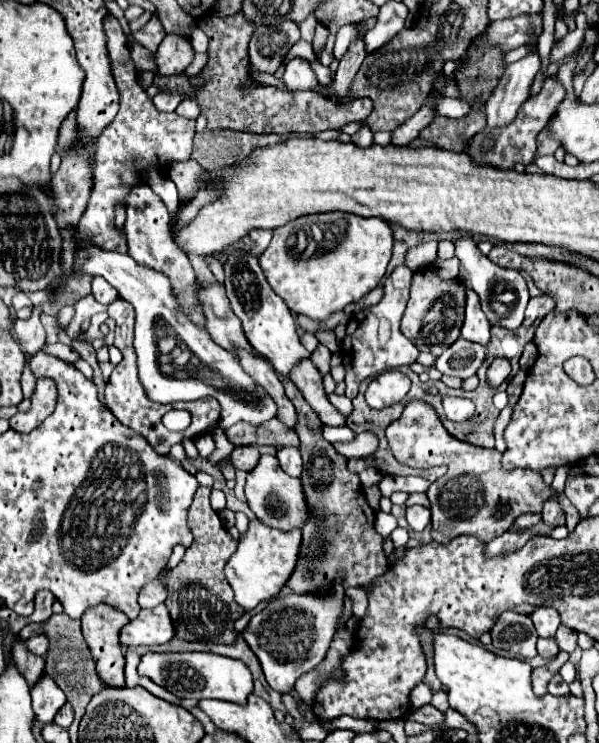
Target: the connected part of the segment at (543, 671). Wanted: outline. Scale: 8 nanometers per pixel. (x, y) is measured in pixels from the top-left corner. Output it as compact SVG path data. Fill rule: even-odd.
M560 651L558 654L563 654L562 659L555 659L548 664L548 667L536 667L532 669L532 689L536 695L546 695L546 685L550 681L550 677L553 677L558 673L559 669L569 660L569 654Z

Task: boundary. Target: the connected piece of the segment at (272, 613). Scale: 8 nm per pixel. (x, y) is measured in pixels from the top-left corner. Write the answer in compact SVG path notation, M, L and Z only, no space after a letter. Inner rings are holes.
M340 585L332 591L332 597L312 595L284 595L270 603L264 611L252 615L244 629L244 639L260 659L268 685L278 693L290 693L294 683L304 673L312 671L324 657L336 631L336 619L342 613L344 591Z

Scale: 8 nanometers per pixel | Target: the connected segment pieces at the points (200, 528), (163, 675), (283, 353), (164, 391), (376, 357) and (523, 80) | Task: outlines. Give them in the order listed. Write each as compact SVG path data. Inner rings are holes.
M198 487L192 505L188 509L188 523L192 523L194 541L186 549L186 555L174 569L160 571L158 579L166 583L168 597L164 605L170 611L174 633L184 641L200 641L200 643L224 643L230 645L238 639L238 631L234 623L244 615L244 609L236 605L232 587L224 579L222 567L228 561L230 553L236 551L236 541L230 539L226 525L218 517L218 513L210 507L210 487Z
M146 653L138 665L138 673L150 677L154 683L180 699L224 699L246 705L254 691L252 673L242 661L214 653ZM172 665L176 665L176 671L170 671Z
M228 245L224 249L226 253L226 263L224 263L224 287L226 287L226 295L230 299L232 311L240 317L246 339L250 341L250 345L264 357L268 357L274 365L274 369L282 375L288 375L288 371L294 367L294 363L302 357L310 357L310 353L300 345L298 341L298 333L296 333L296 321L288 309L288 305L284 303L282 297L278 297L268 281L266 275L258 263L258 257L252 257L250 253L244 253L242 249L234 249L232 245Z
M78 233L76 245L74 277L104 277L120 293L120 297L130 301L136 309L134 349L138 355L140 383L148 399L168 405L176 401L202 399L206 395L216 397L222 405L222 429L228 429L238 421L248 421L250 425L258 427L264 421L276 417L274 401L258 385L252 385L252 379L240 369L238 359L216 345L204 329L192 325L192 321L184 317L166 275L138 265L130 255L104 251L90 241L82 241Z
M406 265L396 267L388 279L384 281L384 297L378 305L372 305L356 315L350 317L348 325L346 325L346 337L342 339L342 365L346 369L346 397L354 399L358 393L358 385L368 377L368 375L378 375L381 373L401 367L402 365L410 365L416 363L420 351L418 347L406 339L400 333L400 319L402 313L406 309L406 301L408 301L408 289L410 289L410 281L414 277L414 271Z
M530 53L508 67L508 73L504 73L504 81L500 81L496 93L492 93L492 101L484 105L488 129L506 127L516 119L524 101L530 99L530 85L538 69L540 59L536 53Z

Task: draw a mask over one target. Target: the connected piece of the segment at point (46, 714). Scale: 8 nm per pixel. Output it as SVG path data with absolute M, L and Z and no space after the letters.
M44 675L32 687L30 693L32 693L32 709L36 715L36 721L40 721L42 725L54 723L54 715L66 703L66 695L62 693L62 689L48 675Z

